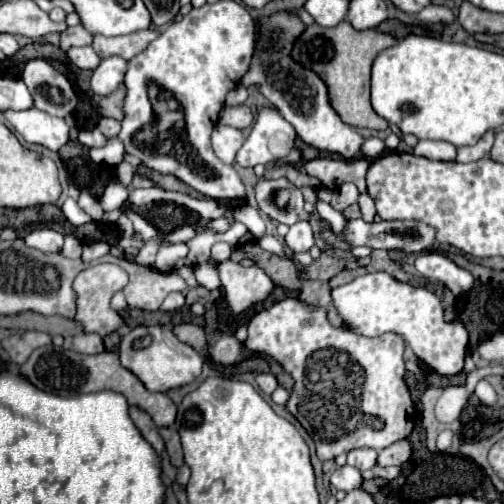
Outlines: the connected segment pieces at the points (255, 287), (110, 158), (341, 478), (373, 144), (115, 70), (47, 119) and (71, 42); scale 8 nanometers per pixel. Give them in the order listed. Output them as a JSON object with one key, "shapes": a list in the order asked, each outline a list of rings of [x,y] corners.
{"shapes":[[[[222,261],[216,269],[224,291],[228,291],[228,305],[234,315],[246,311],[258,301],[264,301],[274,287],[260,267],[244,267],[234,261]]],[[[110,139],[110,143],[102,149],[90,149],[90,157],[94,163],[106,163],[106,165],[122,163],[122,155],[124,155],[124,147],[118,139]]],[[[344,465],[344,467],[338,467],[332,475],[330,475],[330,483],[332,487],[336,489],[342,489],[342,491],[352,491],[352,489],[358,489],[362,485],[362,475],[356,467],[350,467],[350,465]]],[[[370,137],[370,139],[366,139],[366,143],[364,143],[364,155],[366,157],[370,157],[370,159],[374,159],[374,157],[378,157],[378,155],[382,155],[382,151],[386,149],[386,145],[384,145],[384,141],[382,139],[376,139],[376,137]]],[[[118,55],[106,57],[100,61],[100,65],[94,69],[92,79],[90,79],[90,89],[96,95],[108,95],[112,93],[124,79],[126,71],[126,61]]],[[[6,109],[2,115],[28,143],[42,145],[50,151],[58,151],[68,141],[68,125],[64,123],[64,119],[52,117],[40,109]]],[[[68,27],[60,33],[60,49],[68,51],[70,47],[82,47],[82,45],[90,45],[92,43],[92,35],[88,31],[84,31],[84,27]]]]}

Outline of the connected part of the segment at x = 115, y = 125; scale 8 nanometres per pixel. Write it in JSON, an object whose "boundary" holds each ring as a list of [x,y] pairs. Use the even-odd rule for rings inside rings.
{"boundary":[[[100,119],[98,129],[100,129],[104,135],[118,135],[120,123],[118,123],[116,119]]]}

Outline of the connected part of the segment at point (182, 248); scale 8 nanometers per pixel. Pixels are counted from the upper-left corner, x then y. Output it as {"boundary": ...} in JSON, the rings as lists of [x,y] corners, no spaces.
{"boundary":[[[178,243],[178,245],[170,245],[170,247],[162,247],[158,251],[158,257],[156,257],[156,269],[168,269],[168,267],[174,267],[174,263],[178,259],[184,259],[188,257],[188,245],[186,243]]]}

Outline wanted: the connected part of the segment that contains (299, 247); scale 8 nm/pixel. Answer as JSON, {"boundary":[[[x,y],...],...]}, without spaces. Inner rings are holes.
{"boundary":[[[296,223],[296,225],[292,225],[284,239],[286,239],[286,245],[294,253],[306,253],[306,251],[310,251],[314,247],[314,233],[312,233],[310,223]]]}

